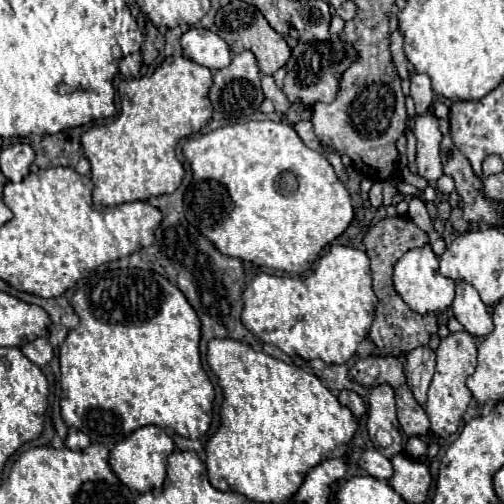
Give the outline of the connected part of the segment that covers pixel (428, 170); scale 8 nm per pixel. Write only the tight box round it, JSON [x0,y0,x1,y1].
[415,113,443,181]

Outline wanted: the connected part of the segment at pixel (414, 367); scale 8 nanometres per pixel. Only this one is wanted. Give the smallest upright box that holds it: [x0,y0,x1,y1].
[405,345,435,405]

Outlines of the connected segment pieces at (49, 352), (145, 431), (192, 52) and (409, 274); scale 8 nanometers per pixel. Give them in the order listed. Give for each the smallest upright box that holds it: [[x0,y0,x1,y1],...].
[[21,337,53,367],[109,425,175,493],[181,29,231,71],[393,245,455,315]]

